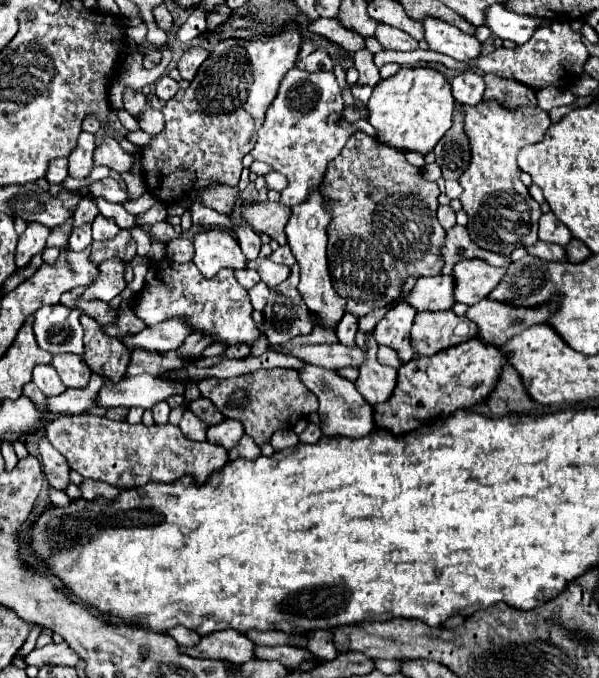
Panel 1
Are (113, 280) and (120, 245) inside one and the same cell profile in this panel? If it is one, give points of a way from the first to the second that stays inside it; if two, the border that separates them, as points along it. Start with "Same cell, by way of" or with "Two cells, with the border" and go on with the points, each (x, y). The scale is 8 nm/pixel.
Two cells, with the border (98, 265), (101, 264), (101, 262), (104, 262), (105, 260), (110, 260), (111, 258), (120, 258), (121, 260), (124, 260), (124, 262)

